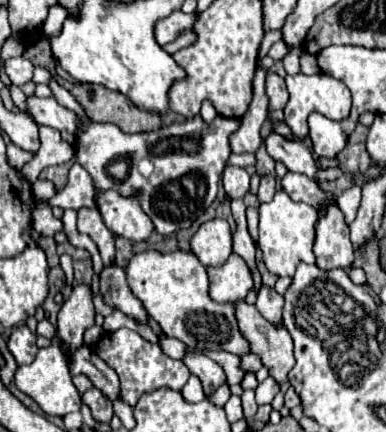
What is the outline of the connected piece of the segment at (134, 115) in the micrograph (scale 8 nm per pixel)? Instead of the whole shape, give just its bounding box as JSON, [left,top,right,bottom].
[55,76,161,134]

